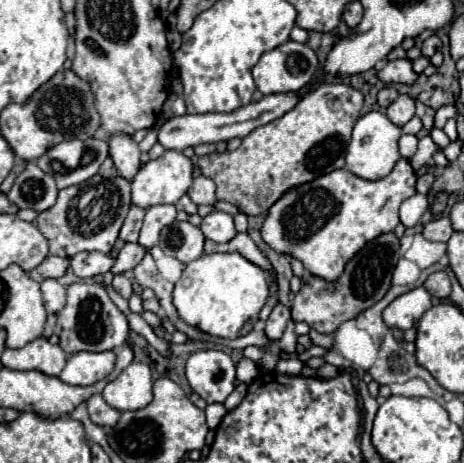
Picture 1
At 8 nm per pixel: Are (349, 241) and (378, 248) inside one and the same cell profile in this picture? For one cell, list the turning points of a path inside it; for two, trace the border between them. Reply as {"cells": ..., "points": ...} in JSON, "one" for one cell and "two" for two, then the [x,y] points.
{"cells":"two","points":[[330,283],[336,281],[342,275],[346,264],[358,250],[361,250],[368,242],[377,238],[380,234],[394,231]]}

